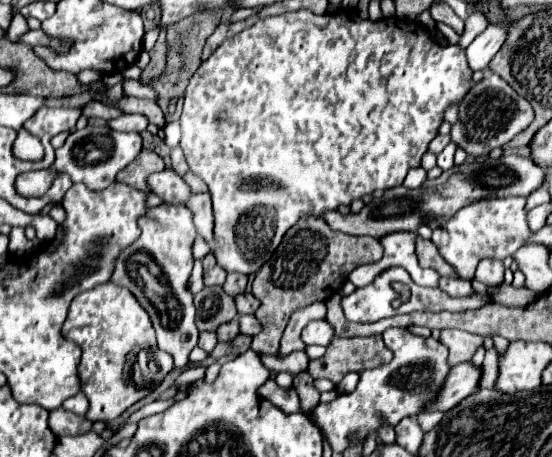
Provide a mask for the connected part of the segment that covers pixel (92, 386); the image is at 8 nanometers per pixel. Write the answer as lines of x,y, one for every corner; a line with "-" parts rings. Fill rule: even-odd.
112,282
76,296
62,326
62,334
82,348
78,378
80,392
84,392
90,402
84,414
90,422
110,424
160,386
164,376
172,370
172,358
156,348
156,334
146,310
128,288
120,288

